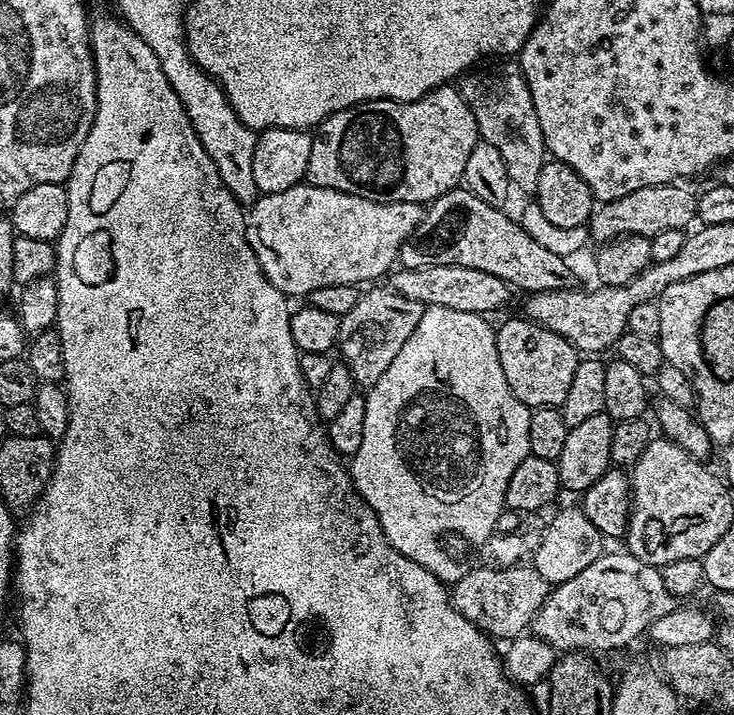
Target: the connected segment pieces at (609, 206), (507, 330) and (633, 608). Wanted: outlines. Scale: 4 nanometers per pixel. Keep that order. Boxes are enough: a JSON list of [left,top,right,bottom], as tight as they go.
[[590,183,698,242],[496,318,581,410],[531,551,678,654]]

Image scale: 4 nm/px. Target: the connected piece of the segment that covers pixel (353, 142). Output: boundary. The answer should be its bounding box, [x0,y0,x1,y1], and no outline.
[306,82,479,206]

